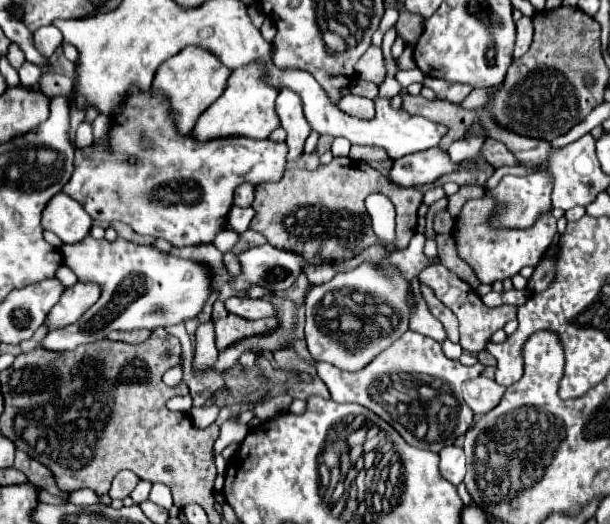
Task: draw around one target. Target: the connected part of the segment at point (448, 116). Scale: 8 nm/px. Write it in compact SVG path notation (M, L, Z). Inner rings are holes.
M402 93L402 107L410 115L422 115L422 117L426 117L430 121L438 121L450 129L450 133L447 133L438 145L444 151L448 151L452 141L462 137L462 133L466 133L466 129L472 123L478 123L478 119L474 117L474 111L464 111L450 101L440 101L440 99L428 101L422 95L414 97L410 93Z

